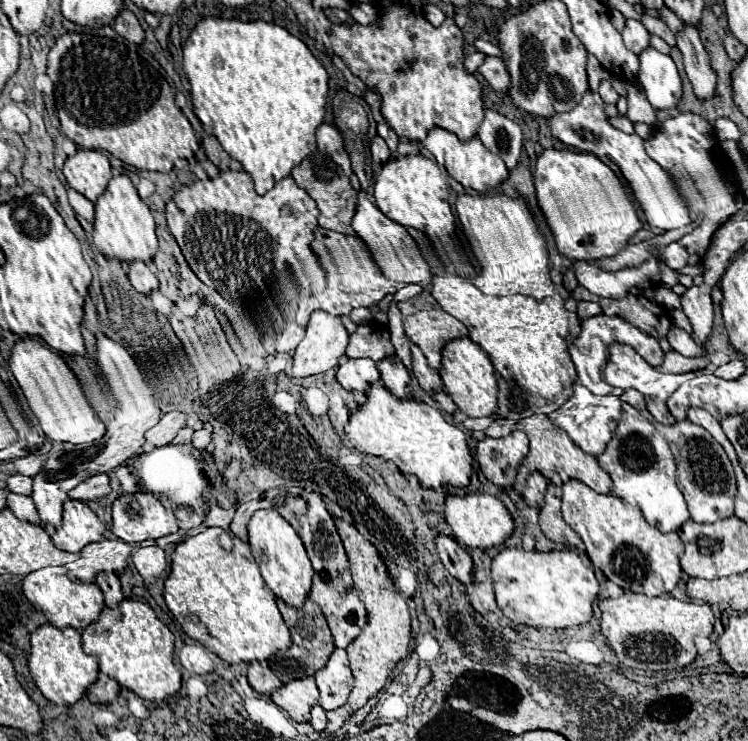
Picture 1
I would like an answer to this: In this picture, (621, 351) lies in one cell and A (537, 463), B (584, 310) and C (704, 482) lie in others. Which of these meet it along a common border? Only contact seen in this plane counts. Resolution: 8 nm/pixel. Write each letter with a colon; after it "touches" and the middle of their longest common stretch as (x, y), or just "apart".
A: apart
B: apart
C: touches (647, 408)

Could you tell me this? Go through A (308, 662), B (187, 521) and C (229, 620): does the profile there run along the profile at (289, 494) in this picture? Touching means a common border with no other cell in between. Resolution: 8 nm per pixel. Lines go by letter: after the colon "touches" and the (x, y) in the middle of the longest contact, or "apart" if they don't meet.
A: touches (325, 619)
B: apart
C: touches (239, 538)

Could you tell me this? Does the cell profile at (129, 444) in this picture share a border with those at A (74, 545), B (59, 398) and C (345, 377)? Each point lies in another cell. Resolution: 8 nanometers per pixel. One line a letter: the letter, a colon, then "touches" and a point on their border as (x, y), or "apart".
A: touches (61, 514)
B: touches (72, 443)
C: apart

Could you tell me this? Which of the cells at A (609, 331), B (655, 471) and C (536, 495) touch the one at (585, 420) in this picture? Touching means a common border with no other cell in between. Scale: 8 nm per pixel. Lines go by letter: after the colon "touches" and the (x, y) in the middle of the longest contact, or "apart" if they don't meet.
A: touches (596, 393)
B: touches (614, 430)
C: apart

